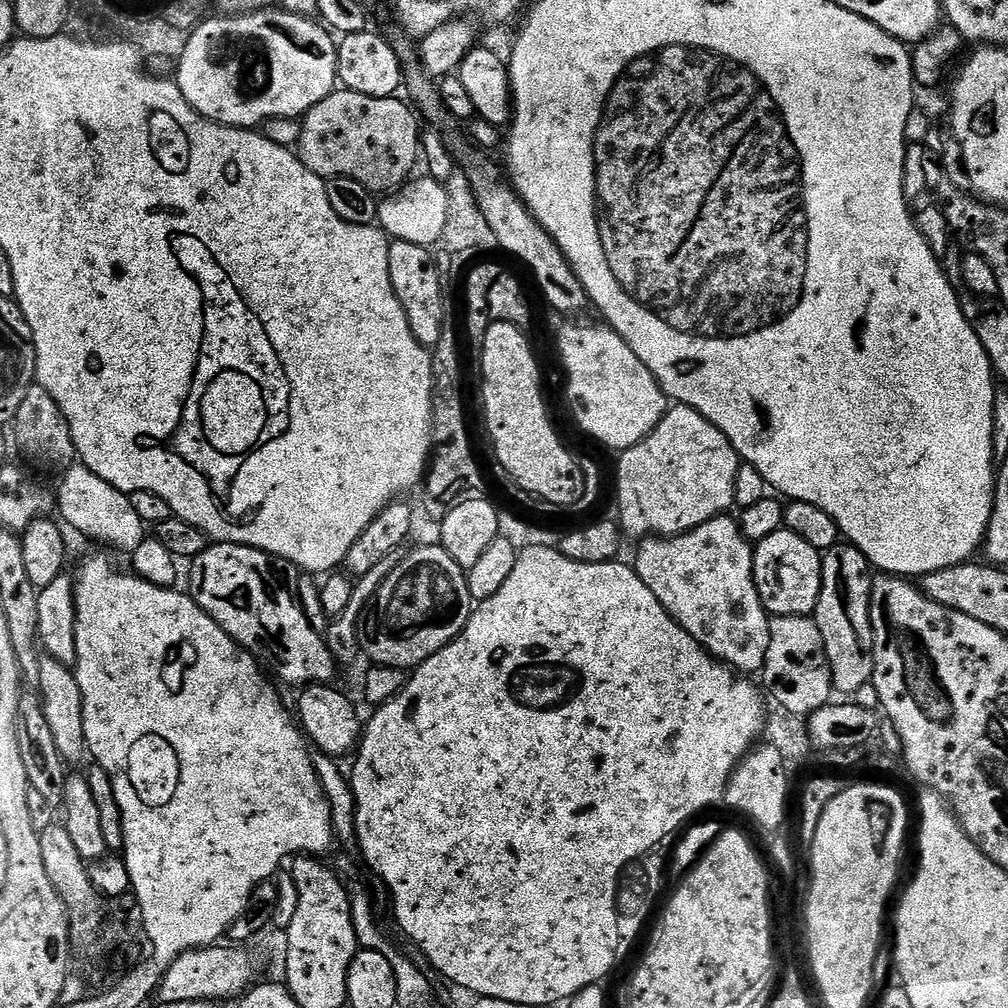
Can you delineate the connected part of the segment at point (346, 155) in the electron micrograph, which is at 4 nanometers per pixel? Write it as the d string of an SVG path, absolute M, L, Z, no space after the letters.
M347 90L330 93L300 120L301 162L314 174L354 178L377 194L403 188L422 156L422 127L417 113L401 100L396 96L370 98Z

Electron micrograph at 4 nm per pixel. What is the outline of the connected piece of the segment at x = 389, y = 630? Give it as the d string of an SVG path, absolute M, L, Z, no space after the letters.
M439 543L424 544L401 559L400 565L380 583L380 589L364 605L364 612L356 622L361 653L365 657L368 655L373 665L411 670L456 639L468 624L473 611L474 601L468 589L465 569L460 568Z

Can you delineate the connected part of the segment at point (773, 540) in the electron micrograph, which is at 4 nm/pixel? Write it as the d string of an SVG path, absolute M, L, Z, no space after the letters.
M781 530L755 545L754 578L764 609L775 616L811 617L822 590L822 553L798 534Z

